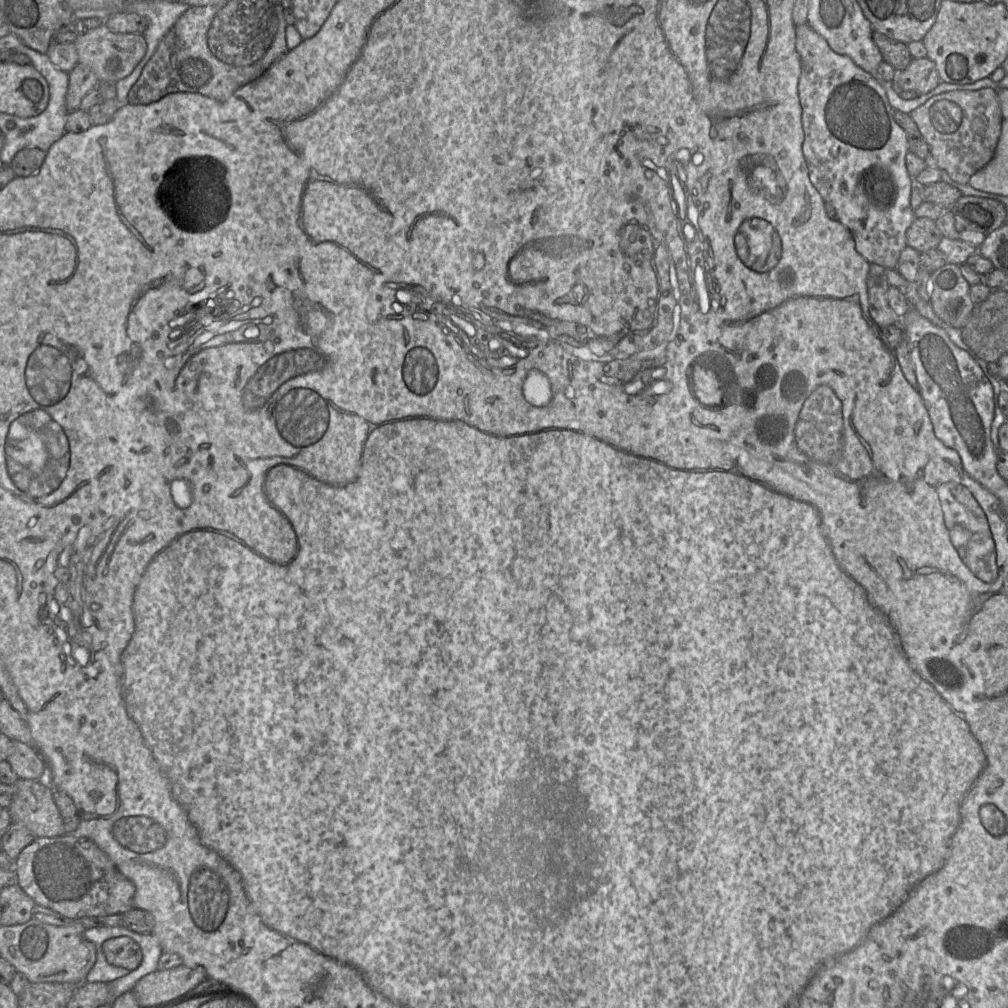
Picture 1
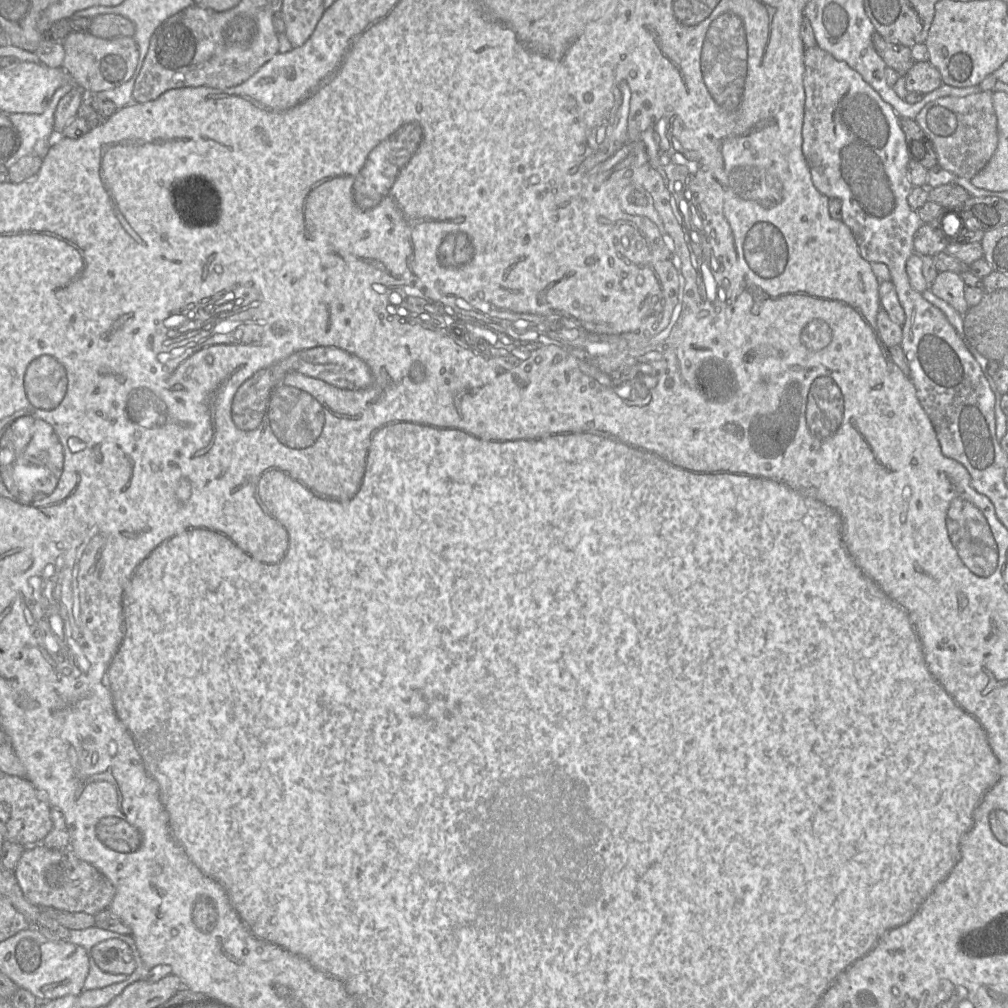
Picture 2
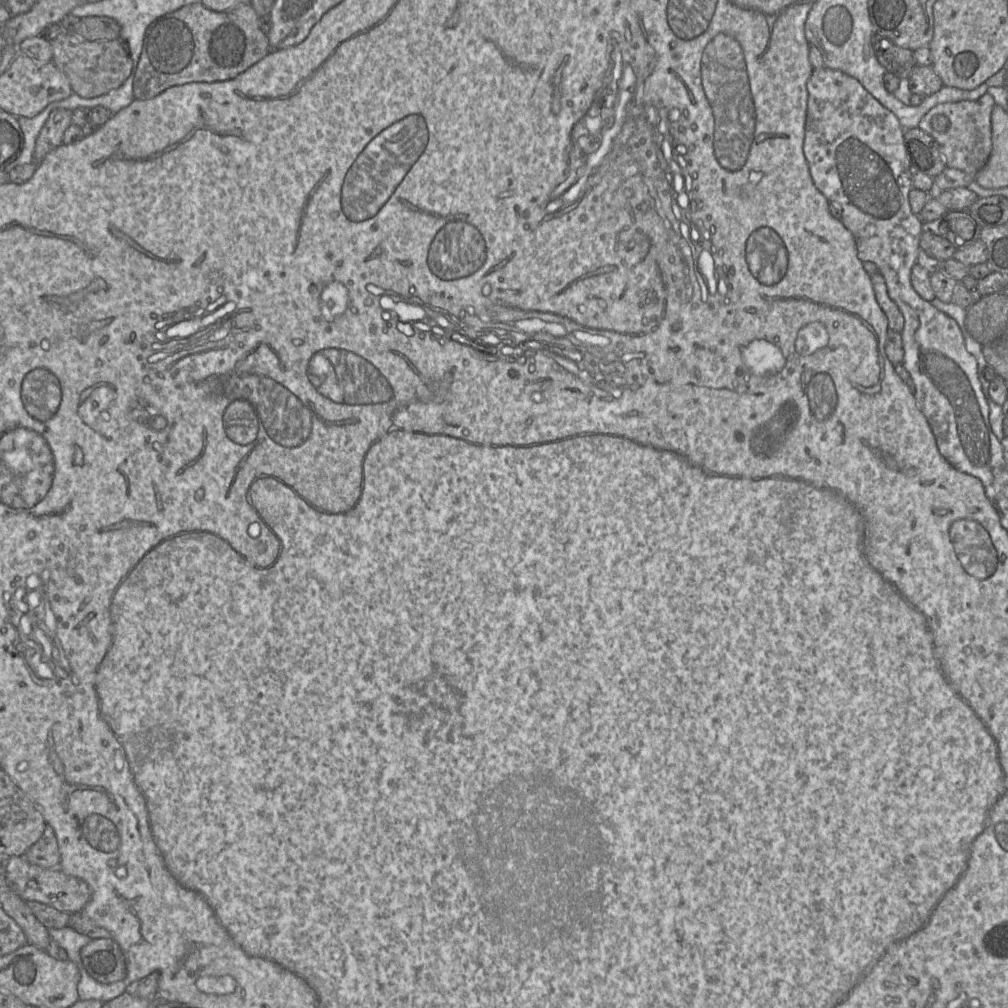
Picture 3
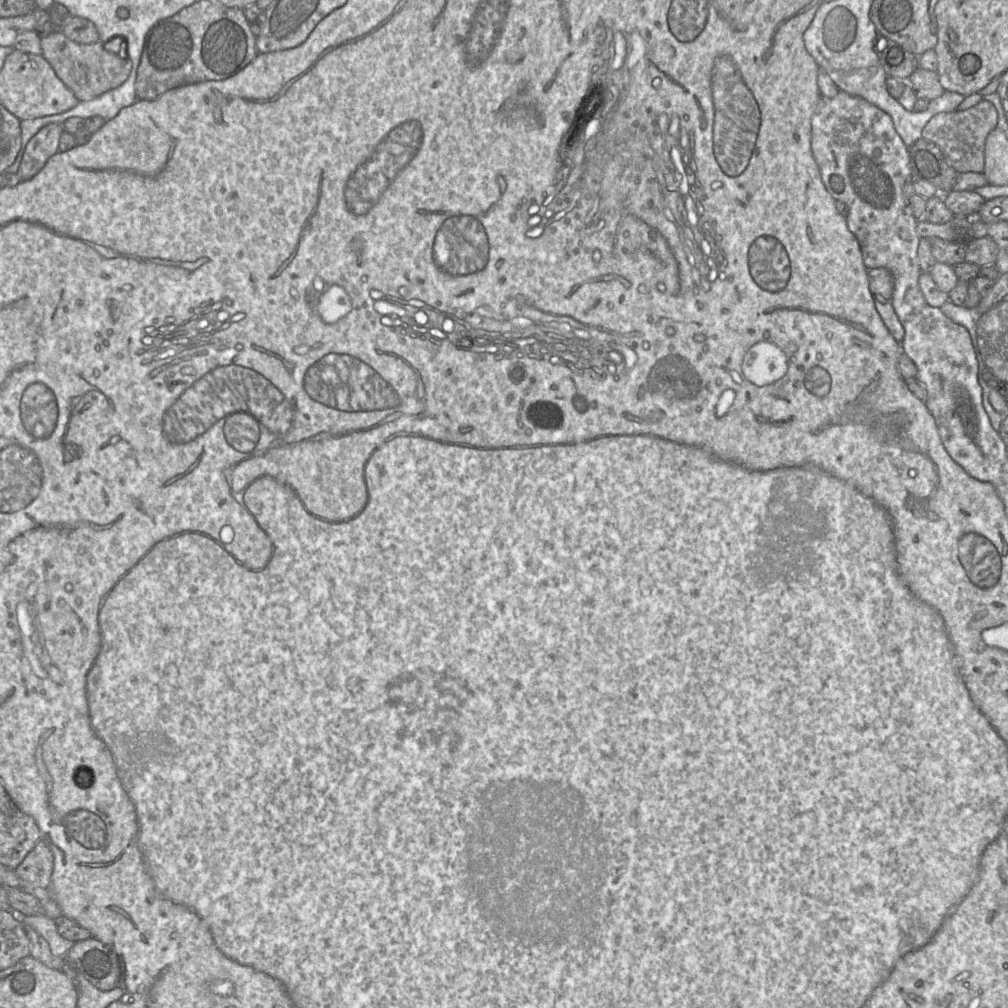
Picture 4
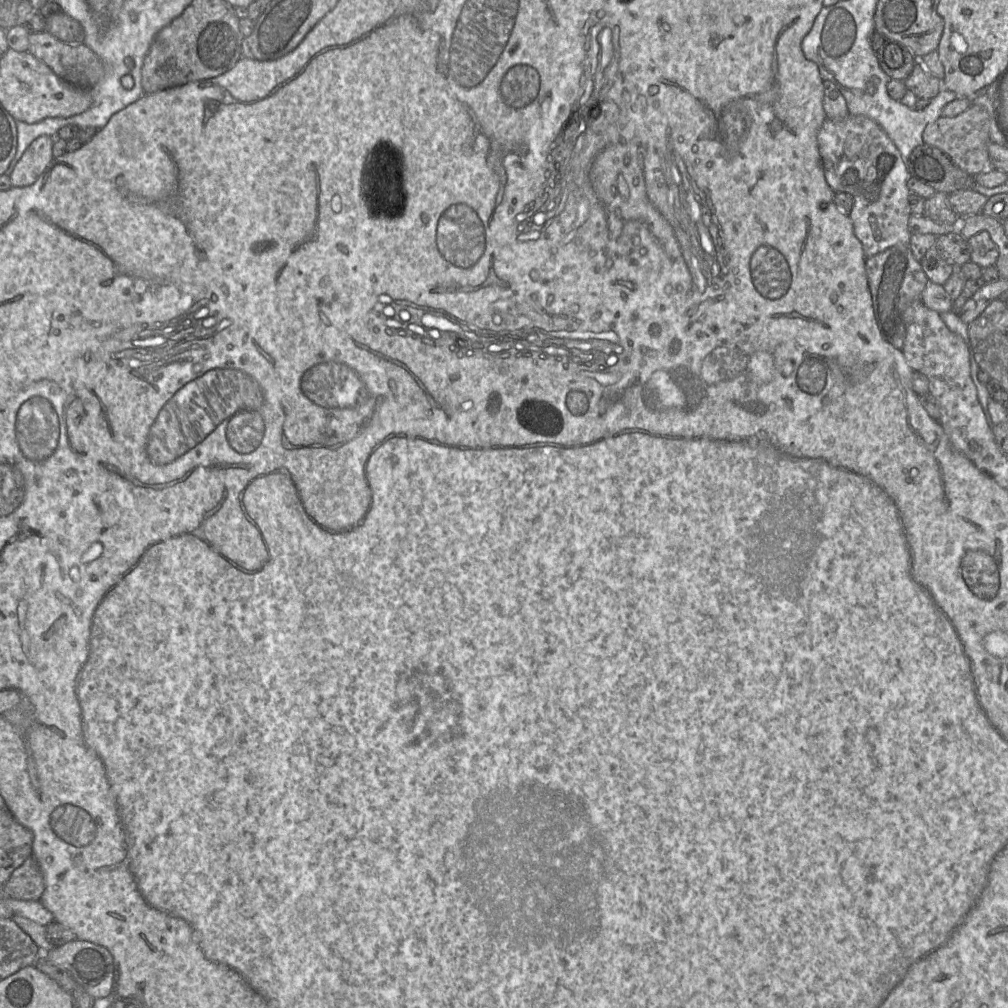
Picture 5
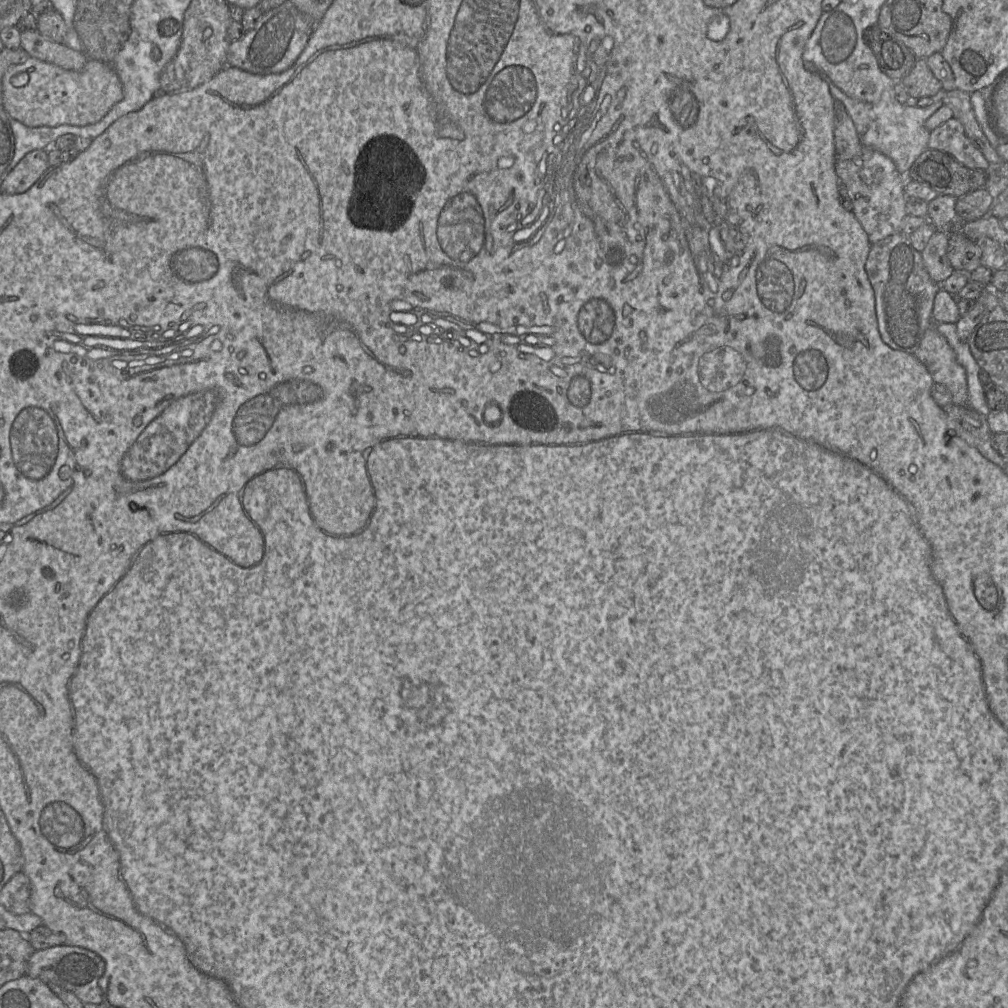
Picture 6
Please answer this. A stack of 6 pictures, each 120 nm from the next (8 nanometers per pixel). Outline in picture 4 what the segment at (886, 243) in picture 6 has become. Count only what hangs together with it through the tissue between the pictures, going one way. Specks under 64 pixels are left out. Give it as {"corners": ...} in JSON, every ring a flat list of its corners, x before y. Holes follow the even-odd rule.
{"corners":[[885,268,868,270,869,288,876,309,893,338,901,344,904,339,904,328,896,314,893,303,893,277]]}

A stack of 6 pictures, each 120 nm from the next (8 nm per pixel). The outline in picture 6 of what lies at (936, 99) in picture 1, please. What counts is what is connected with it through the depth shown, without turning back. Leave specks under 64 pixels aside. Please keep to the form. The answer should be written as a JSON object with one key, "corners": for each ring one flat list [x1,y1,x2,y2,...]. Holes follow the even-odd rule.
{"corners":[[954,117,930,132,928,148,945,151,972,169,992,168,983,153,967,137,962,123]]}

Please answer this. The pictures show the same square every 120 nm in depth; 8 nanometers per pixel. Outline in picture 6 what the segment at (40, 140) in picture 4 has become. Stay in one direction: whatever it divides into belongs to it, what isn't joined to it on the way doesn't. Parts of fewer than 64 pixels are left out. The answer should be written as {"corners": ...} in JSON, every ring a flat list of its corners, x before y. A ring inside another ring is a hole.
{"corners":[[47,149,27,153,8,175,1,178,2,193,26,192,48,168]]}

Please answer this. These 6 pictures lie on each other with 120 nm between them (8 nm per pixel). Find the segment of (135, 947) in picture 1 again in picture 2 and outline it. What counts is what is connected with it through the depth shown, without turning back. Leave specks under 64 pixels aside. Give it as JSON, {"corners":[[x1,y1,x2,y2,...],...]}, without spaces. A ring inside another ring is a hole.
{"corners":[[117,938,96,944,91,949,90,957,102,971,111,974,131,975,136,968,130,946]]}

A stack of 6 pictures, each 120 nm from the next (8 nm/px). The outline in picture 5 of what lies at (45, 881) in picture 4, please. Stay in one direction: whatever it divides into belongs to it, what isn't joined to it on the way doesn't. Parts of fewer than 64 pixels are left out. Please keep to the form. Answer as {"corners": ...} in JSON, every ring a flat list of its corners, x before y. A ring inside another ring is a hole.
{"corners":[[30,856,13,871,2,888,2,894,16,900,39,901,44,890,43,873,37,860]]}

